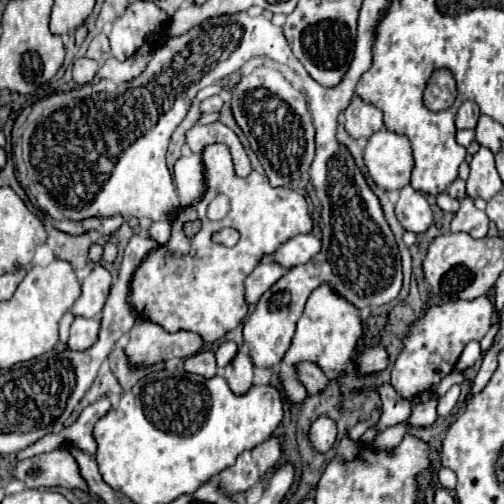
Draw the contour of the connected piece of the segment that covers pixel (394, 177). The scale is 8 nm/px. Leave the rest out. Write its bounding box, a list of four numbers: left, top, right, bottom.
[365,130,413,190]

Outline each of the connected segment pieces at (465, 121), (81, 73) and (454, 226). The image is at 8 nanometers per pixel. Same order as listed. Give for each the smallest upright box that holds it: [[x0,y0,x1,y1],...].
[[455,102,481,128],[73,58,99,84],[451,196,489,238]]

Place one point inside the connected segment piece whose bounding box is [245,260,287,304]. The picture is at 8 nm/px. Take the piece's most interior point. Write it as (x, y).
(268, 272)

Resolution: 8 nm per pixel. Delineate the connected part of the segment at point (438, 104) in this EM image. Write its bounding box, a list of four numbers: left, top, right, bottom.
[423,68,457,112]

